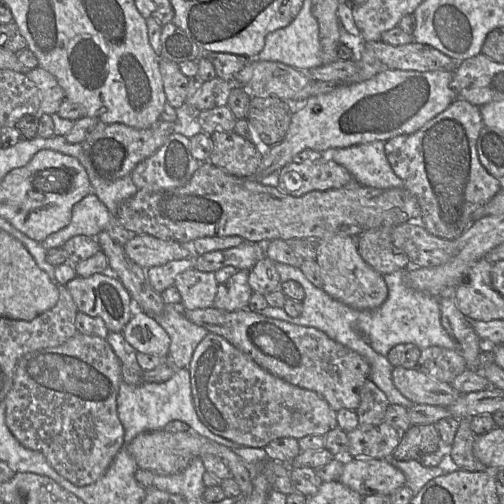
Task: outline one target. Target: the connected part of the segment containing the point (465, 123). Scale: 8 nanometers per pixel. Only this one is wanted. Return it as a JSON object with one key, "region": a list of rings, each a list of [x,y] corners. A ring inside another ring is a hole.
{"region":[[[458,98],[416,132],[396,136],[385,142],[385,154],[394,173],[418,201],[421,209],[418,222],[434,236],[457,239],[472,223],[479,208],[502,189],[500,180],[491,175],[479,160],[477,139],[483,126],[480,108]]]}

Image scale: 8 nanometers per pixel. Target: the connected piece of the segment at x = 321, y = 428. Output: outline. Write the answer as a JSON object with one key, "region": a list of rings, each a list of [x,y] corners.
{"region":[[[209,332],[200,341],[193,352],[188,369],[198,419],[212,433],[241,447],[263,448],[271,441],[285,437],[299,440],[308,435],[324,436],[337,427],[337,412],[322,396],[272,375],[218,334]]]}

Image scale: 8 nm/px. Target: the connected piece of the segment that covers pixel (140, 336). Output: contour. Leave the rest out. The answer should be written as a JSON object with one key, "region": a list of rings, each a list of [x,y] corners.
{"region":[[[136,307],[122,334],[138,352],[160,357],[168,356],[171,343],[169,335],[154,317]]]}

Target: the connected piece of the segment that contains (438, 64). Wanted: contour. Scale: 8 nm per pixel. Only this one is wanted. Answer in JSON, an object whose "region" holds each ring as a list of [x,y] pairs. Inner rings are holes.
{"region":[[[383,41],[364,42],[389,69],[455,72],[462,61],[455,60],[430,45],[412,42],[392,46]]]}

